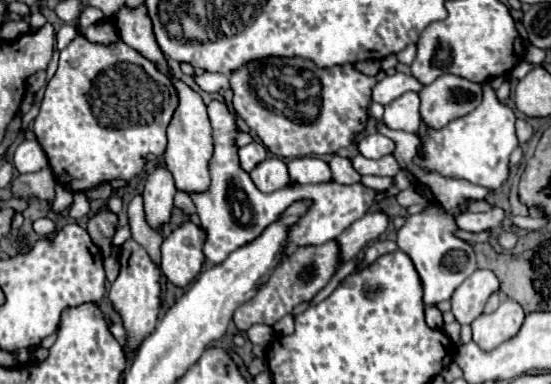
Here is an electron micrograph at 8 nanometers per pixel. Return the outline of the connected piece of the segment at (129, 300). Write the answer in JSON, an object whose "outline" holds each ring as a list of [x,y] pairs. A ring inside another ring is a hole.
{"outline":[[[127,240],[121,246],[121,256],[119,256],[119,278],[111,284],[109,290],[109,300],[113,304],[113,310],[121,316],[123,328],[125,328],[125,352],[135,354],[139,344],[155,330],[157,318],[159,318],[159,270],[151,262],[149,254],[145,252],[143,246],[139,246],[135,240]]]}

